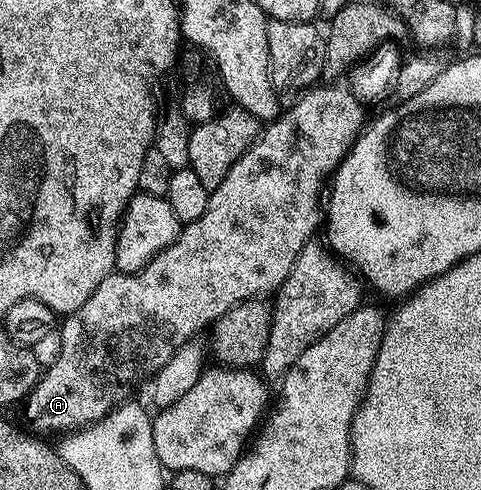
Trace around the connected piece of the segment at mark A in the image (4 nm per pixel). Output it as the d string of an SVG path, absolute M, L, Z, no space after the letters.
M340 82L324 83L313 86L307 92L295 97L289 103L292 105L289 108L287 105L280 115L261 131L260 135L256 137L256 141L246 150L246 154L242 154L242 158L238 158L238 162L234 162L234 166L230 166L230 174L226 174L226 178L222 178L222 186L209 191L206 214L202 218L183 225L180 236L176 241L162 249L142 270L137 272L113 271L111 276L102 278L98 290L94 290L94 294L90 294L90 298L86 298L86 302L82 302L82 306L78 311L63 317L58 328L58 336L60 332L60 349L56 352L56 361L49 368L47 365L43 369L40 380L32 387L32 391L28 393L22 404L24 416L28 419L29 426L33 428L31 429L33 433L64 432L60 434L73 434L83 428L91 428L99 424L109 412L133 399L132 388L138 387L143 380L144 383L151 381L156 372L162 370L162 366L166 366L166 362L170 362L170 358L174 358L174 354L181 346L193 343L197 339L196 335L203 328L204 331L211 329L212 325L216 323L216 319L219 316L225 316L235 304L240 304L244 300L267 297L267 292L268 295L275 293L281 282L290 274L298 254L315 237L312 235L315 234L316 227L319 224L321 227L322 193L325 191L326 181L336 171L337 165L344 160L345 154L352 148L353 141L360 135L366 124L366 119L364 120L365 105L355 98L348 86L343 83L340 85Z

